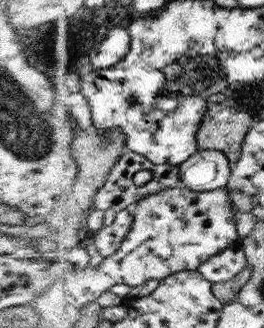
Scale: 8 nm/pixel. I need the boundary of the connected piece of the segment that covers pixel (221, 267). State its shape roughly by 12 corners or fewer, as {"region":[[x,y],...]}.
{"region":[[238,246],[209,259],[199,271],[213,283],[235,279],[248,266]]}

